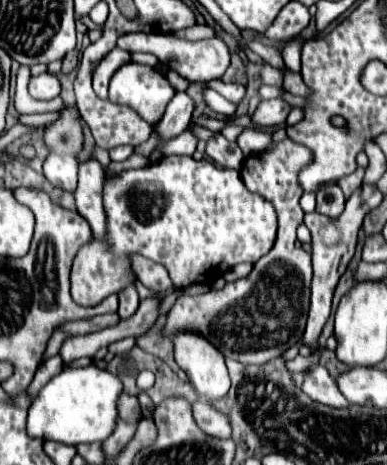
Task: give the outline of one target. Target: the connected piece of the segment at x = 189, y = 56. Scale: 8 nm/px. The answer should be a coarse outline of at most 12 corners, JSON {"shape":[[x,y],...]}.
{"shape":[[126,34],[118,48],[150,52],[180,76],[220,78],[228,46],[174,34]]}

